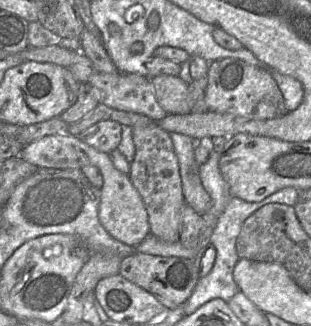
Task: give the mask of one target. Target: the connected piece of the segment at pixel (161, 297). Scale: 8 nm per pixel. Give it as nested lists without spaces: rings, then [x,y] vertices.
[[[135,252],[122,260],[119,275],[150,292],[167,309],[183,306],[199,280],[193,260],[155,256],[141,252]]]

